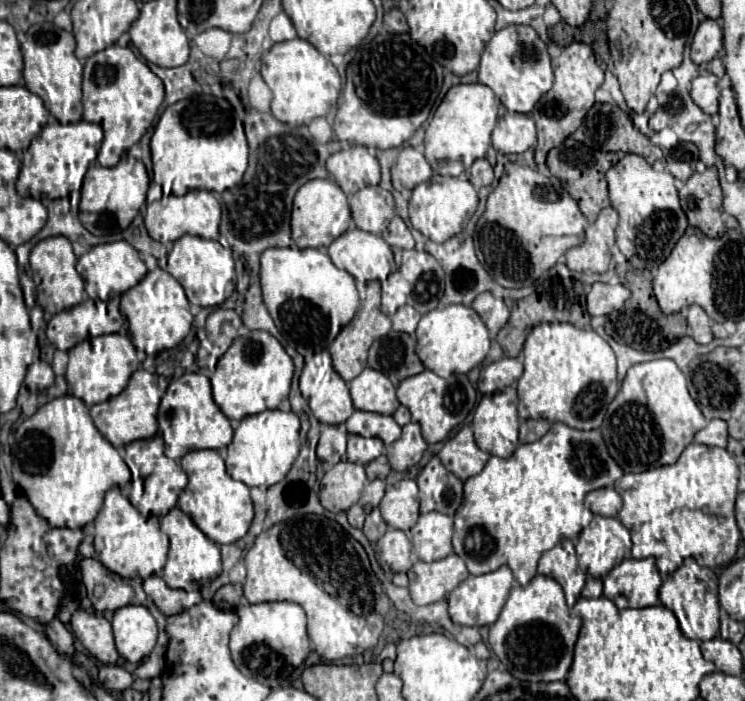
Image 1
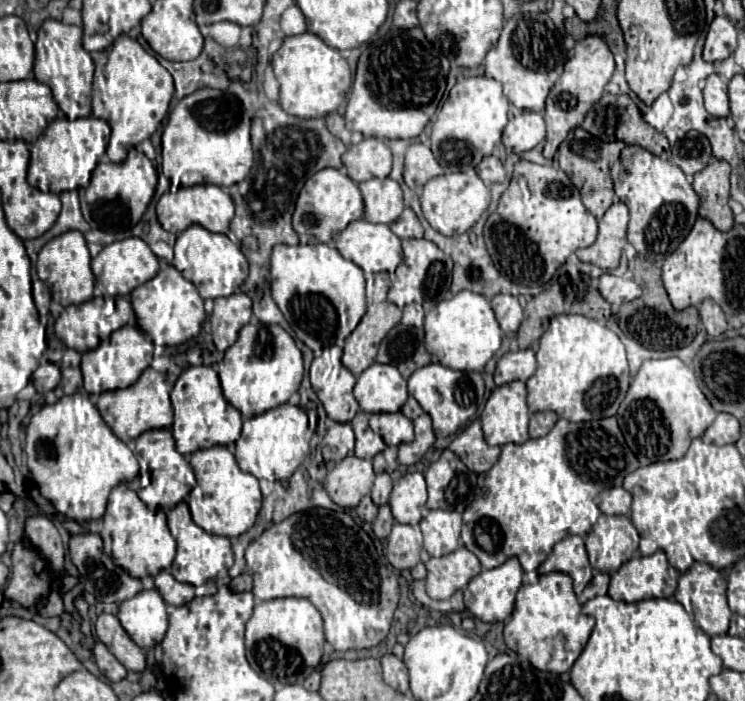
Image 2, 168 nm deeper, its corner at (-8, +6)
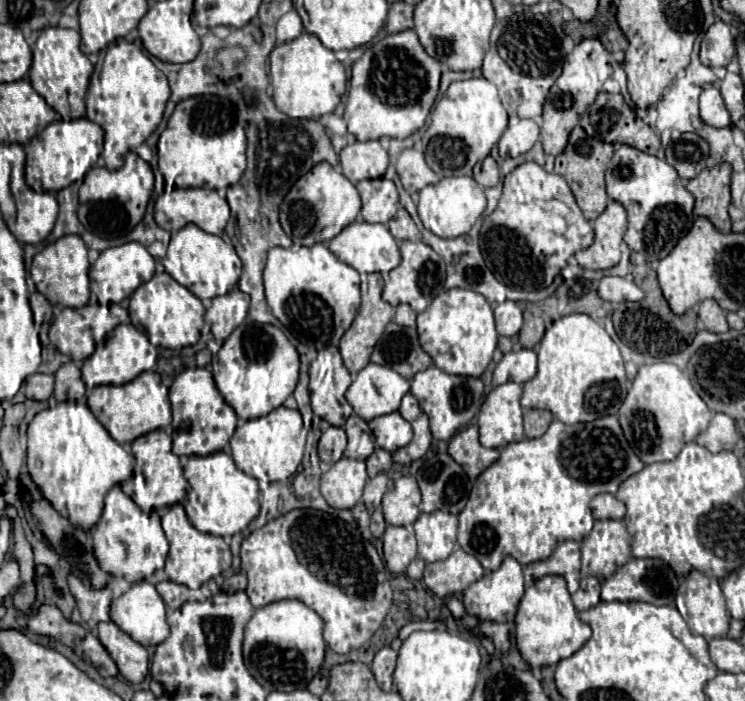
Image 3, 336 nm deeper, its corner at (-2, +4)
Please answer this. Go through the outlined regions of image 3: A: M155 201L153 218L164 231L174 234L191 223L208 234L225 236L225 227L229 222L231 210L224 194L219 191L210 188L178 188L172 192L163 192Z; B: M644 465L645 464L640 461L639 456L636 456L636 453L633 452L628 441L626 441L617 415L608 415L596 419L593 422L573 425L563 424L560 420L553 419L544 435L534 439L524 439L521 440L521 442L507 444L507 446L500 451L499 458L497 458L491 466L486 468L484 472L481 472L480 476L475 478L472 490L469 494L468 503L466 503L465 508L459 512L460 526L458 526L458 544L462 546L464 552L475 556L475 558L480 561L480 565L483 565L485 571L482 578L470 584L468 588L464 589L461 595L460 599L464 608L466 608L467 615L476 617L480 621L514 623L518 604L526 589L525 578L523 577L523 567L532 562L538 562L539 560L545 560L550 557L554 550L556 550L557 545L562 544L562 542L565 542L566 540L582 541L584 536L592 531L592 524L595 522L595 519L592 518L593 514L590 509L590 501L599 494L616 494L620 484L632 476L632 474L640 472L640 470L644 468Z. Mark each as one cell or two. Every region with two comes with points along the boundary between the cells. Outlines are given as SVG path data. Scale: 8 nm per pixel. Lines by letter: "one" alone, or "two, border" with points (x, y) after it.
A: one
B: two, border (523, 566), (508, 555), (496, 569), (485, 571)

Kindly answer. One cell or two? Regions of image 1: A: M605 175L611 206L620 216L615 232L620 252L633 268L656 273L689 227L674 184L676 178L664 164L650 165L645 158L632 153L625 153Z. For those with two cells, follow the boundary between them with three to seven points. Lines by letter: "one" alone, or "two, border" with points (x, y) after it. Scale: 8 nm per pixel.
A: one

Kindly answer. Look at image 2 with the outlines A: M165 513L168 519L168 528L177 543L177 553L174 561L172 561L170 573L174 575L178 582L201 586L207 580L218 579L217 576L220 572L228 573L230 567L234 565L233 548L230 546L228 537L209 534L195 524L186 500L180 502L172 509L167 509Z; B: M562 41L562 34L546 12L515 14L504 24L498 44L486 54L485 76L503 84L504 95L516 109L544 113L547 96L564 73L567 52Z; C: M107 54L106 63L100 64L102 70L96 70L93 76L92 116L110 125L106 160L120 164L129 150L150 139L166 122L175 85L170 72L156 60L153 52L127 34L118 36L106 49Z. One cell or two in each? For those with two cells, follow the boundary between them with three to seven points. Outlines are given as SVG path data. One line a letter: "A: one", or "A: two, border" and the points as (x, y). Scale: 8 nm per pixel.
A: one
B: one
C: one

